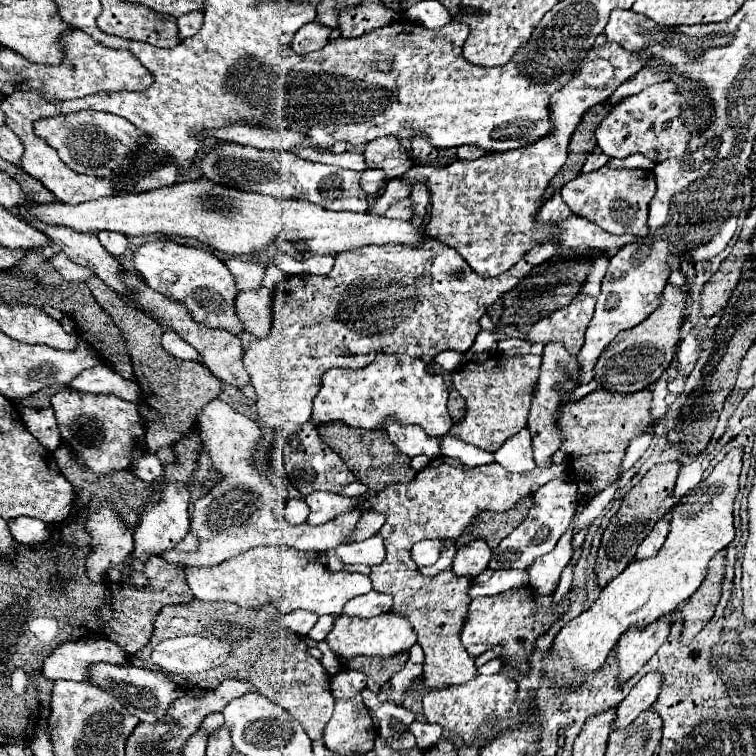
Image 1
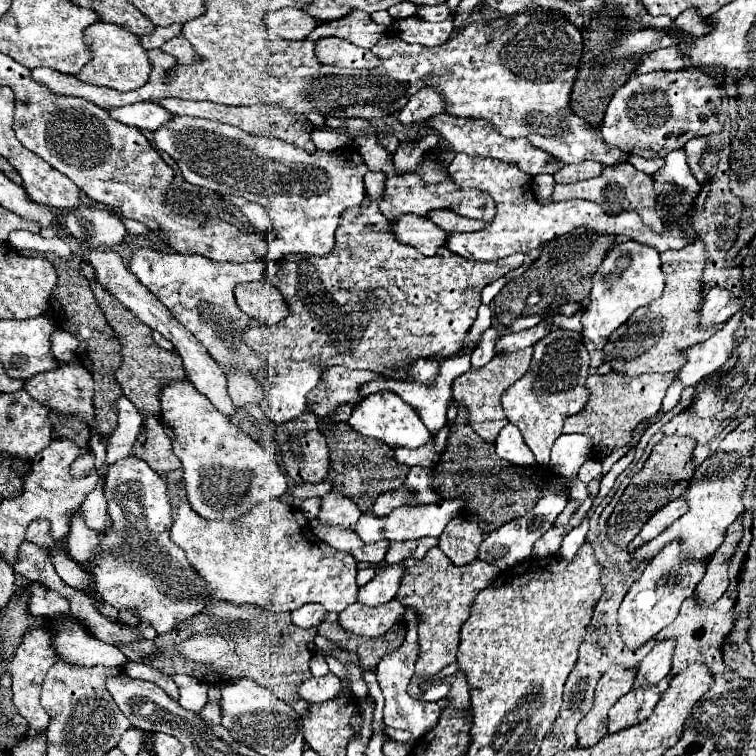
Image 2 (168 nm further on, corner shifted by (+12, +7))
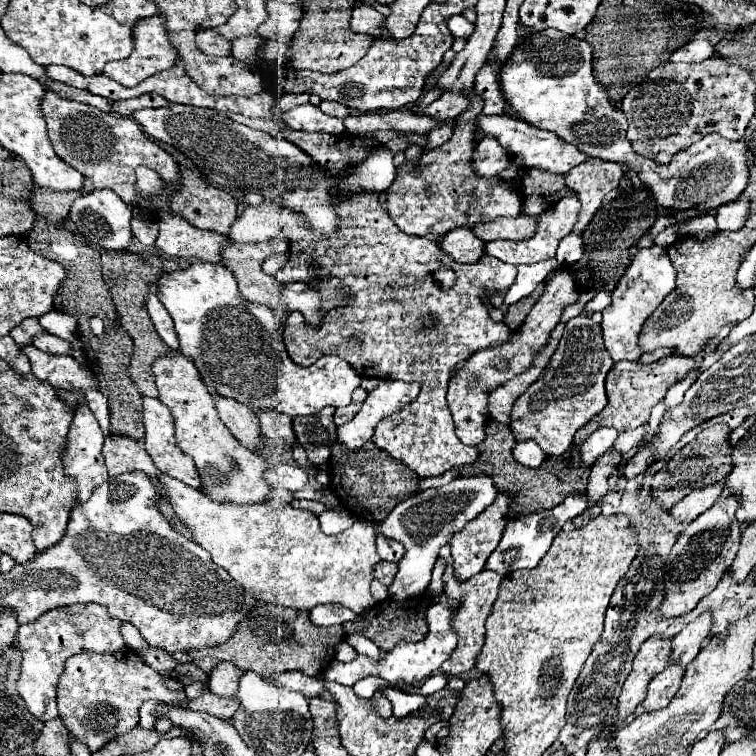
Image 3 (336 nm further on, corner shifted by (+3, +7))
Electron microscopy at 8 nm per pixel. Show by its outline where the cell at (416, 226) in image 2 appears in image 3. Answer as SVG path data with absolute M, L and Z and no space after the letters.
M467 226L465 228L455 228L449 230L439 242L437 242L439 250L445 250L445 254L449 254L455 262L463 262L463 264L471 264L477 262L483 256L483 246L485 242L481 242Z

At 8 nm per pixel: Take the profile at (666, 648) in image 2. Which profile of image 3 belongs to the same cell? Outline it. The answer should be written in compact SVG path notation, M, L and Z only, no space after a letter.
M701 614L697 620L693 620L691 624L687 624L673 640L671 640L671 662L681 662L681 666L685 668L689 662L693 662L693 658L697 656L697 652L701 650L705 638L709 636L709 628L711 628L711 614Z

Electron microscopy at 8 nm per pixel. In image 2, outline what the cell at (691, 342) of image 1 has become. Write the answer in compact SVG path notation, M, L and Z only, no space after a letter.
M714 286L704 298L704 306L702 306L702 312L700 312L702 314L700 316L700 326L722 324L730 316L734 316L742 306L744 306L744 298L734 296L726 288Z

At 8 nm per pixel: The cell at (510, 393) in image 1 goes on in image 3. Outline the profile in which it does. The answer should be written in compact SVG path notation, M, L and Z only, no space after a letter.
M557 324L553 334L549 336L549 342L541 348L541 354L537 354L537 358L533 358L533 366L529 366L529 370L525 370L525 374L517 374L517 378L497 386L497 390L489 392L489 402L487 402L487 412L489 416L499 422L499 424L509 424L511 422L511 408L513 402L541 376L541 372L545 370L551 354L557 348L557 342L563 334L563 324Z

